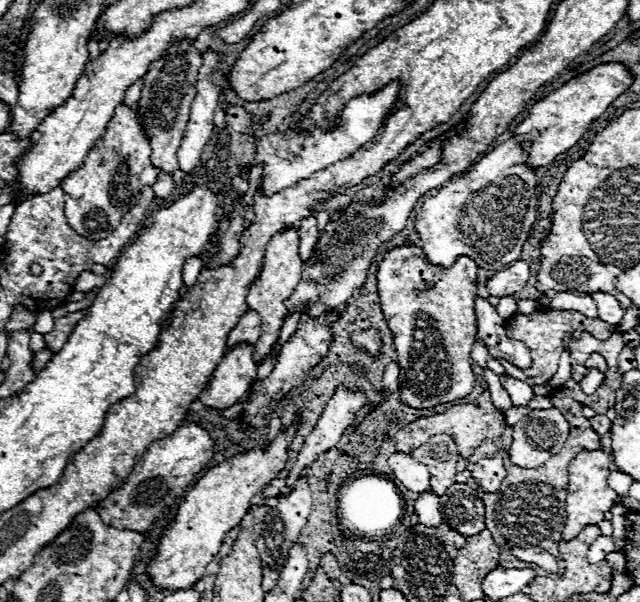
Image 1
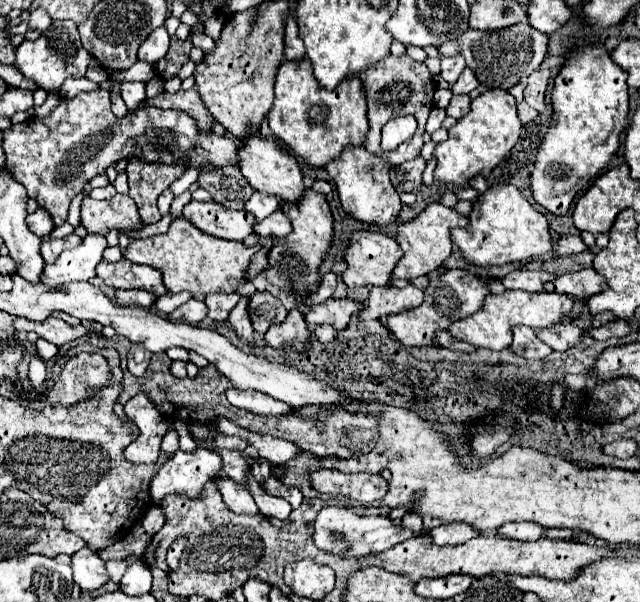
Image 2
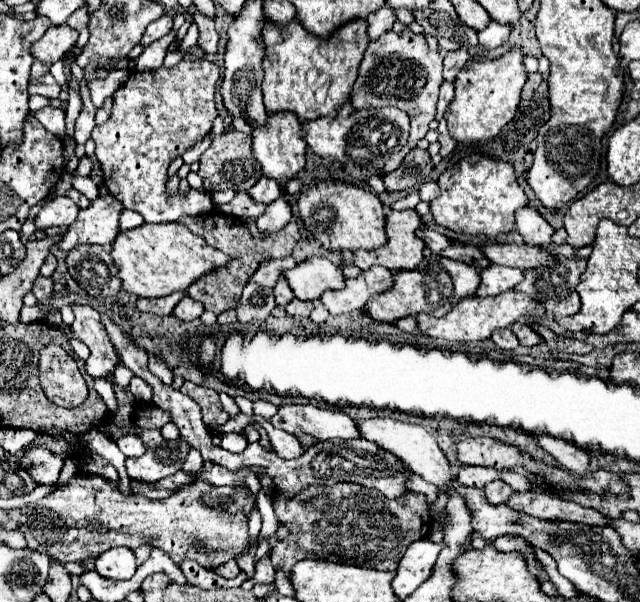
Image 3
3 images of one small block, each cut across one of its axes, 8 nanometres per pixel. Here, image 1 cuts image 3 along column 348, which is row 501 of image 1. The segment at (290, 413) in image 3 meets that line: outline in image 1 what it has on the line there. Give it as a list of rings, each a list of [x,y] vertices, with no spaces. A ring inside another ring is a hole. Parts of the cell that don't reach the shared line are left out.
[[[428,492],[424,496],[420,496],[414,504],[414,510],[418,514],[418,522],[424,524],[424,526],[438,526],[442,524],[442,516],[440,516],[440,502],[438,502],[438,496]]]

